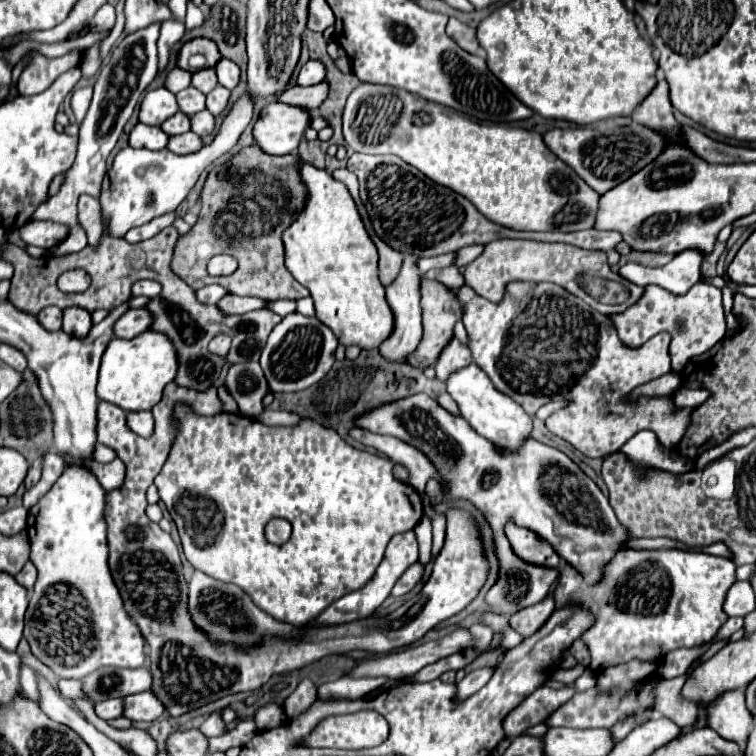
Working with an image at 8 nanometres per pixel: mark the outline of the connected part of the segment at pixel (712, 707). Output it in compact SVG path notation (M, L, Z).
M726 690L726 694L720 694L712 702L704 704L704 710L706 728L734 742L748 738L754 718L750 718L750 712L746 710L742 690Z

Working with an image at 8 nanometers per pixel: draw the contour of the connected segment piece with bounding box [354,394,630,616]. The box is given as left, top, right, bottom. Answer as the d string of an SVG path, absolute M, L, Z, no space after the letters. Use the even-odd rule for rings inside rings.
M412 394L396 402L380 404L374 410L356 416L354 426L376 434L396 436L418 446L418 450L432 458L442 476L450 480L448 496L470 500L486 514L486 520L494 530L495 548L498 548L502 566L498 582L486 596L486 604L500 614L510 616L540 602L546 598L558 576L558 570L542 570L542 566L530 566L520 558L514 558L503 529L508 520L546 540L564 562L584 576L588 586L598 584L604 566L618 552L628 548L626 542L630 540L630 534L616 520L614 510L602 496L600 488L564 452L552 446L526 438L518 450L498 448L482 438L462 416L446 412L428 394ZM494 478L498 480L494 482Z

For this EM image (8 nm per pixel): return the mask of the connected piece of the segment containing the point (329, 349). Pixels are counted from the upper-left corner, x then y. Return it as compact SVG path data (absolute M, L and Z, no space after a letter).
M298 312L284 316L282 322L268 336L260 358L260 366L270 382L272 392L298 392L316 384L332 368L336 346L338 340L328 330L328 326L318 322L316 316L308 318Z

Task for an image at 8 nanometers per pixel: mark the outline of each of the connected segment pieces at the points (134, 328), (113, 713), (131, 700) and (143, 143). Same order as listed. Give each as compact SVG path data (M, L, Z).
M144 308L126 310L114 322L114 336L116 338L134 338L150 328L150 312Z
M122 698L98 702L98 704L94 706L94 710L96 710L96 716L100 716L102 720L118 718L118 716L122 716Z
M150 690L124 698L124 716L132 722L152 722L158 716L162 716L162 712L164 706L158 704Z
M136 124L130 132L128 144L132 148L148 148L148 150L162 150L168 142L168 136L158 128L158 126L146 126L146 124Z

